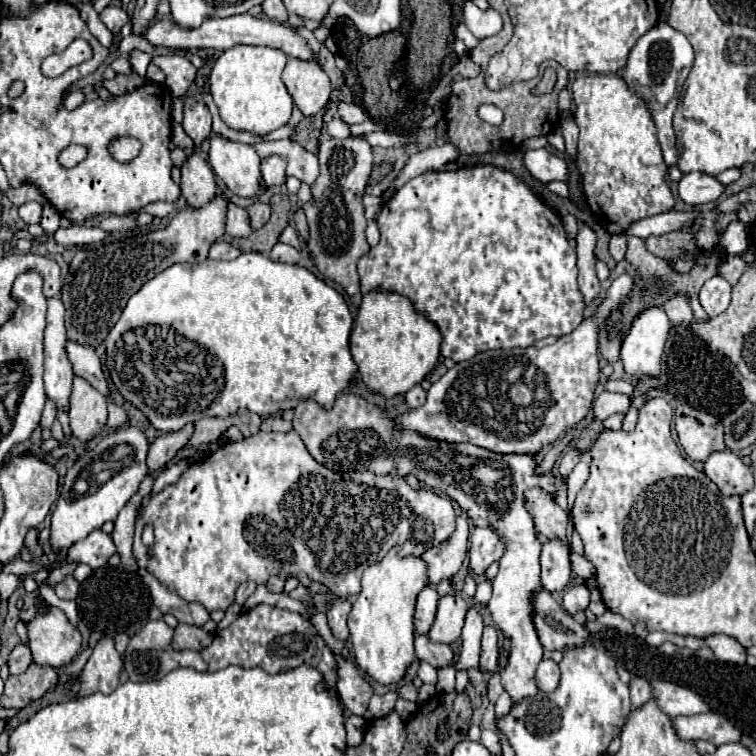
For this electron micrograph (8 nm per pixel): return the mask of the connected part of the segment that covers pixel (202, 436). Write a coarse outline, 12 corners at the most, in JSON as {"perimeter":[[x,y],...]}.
{"perimeter":[[239,414],[201,418],[189,446],[219,440],[227,428],[237,426]]}

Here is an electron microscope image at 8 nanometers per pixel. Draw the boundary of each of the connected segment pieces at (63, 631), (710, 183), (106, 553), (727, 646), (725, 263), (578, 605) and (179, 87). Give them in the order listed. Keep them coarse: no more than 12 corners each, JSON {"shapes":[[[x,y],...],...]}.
{"shapes":[[[65,612],[27,622],[35,664],[61,668],[81,648],[81,634]],[[691,172],[681,178],[677,194],[697,206],[717,200],[725,186],[713,176]],[[93,530],[67,548],[65,560],[49,564],[89,564],[101,568],[117,554],[111,536]],[[731,636],[705,642],[721,662],[745,664],[745,648]],[[725,256],[719,264],[719,276],[733,284],[733,276],[745,272],[741,256]],[[571,584],[563,610],[575,614],[589,606],[589,588]],[[179,55],[153,56],[175,98],[195,80],[197,68]]]}

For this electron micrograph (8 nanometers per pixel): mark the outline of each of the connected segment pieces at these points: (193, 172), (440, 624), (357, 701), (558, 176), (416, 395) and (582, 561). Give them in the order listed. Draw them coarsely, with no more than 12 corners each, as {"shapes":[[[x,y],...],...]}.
{"shapes":[[[197,152],[181,166],[181,194],[203,206],[215,194],[215,174]],[[441,596],[429,638],[459,640],[467,600]],[[341,654],[337,662],[337,692],[345,708],[365,716],[371,684],[359,668]],[[545,148],[527,150],[523,164],[543,184],[567,182],[565,160]],[[417,384],[405,394],[409,408],[425,404],[425,390]],[[571,554],[571,564],[583,578],[595,576],[595,566],[583,556]]]}

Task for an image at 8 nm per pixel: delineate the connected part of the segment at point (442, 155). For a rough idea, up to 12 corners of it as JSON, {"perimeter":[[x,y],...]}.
{"perimeter":[[453,144],[431,146],[409,158],[391,182],[391,190],[411,178],[455,162],[461,150]]}

